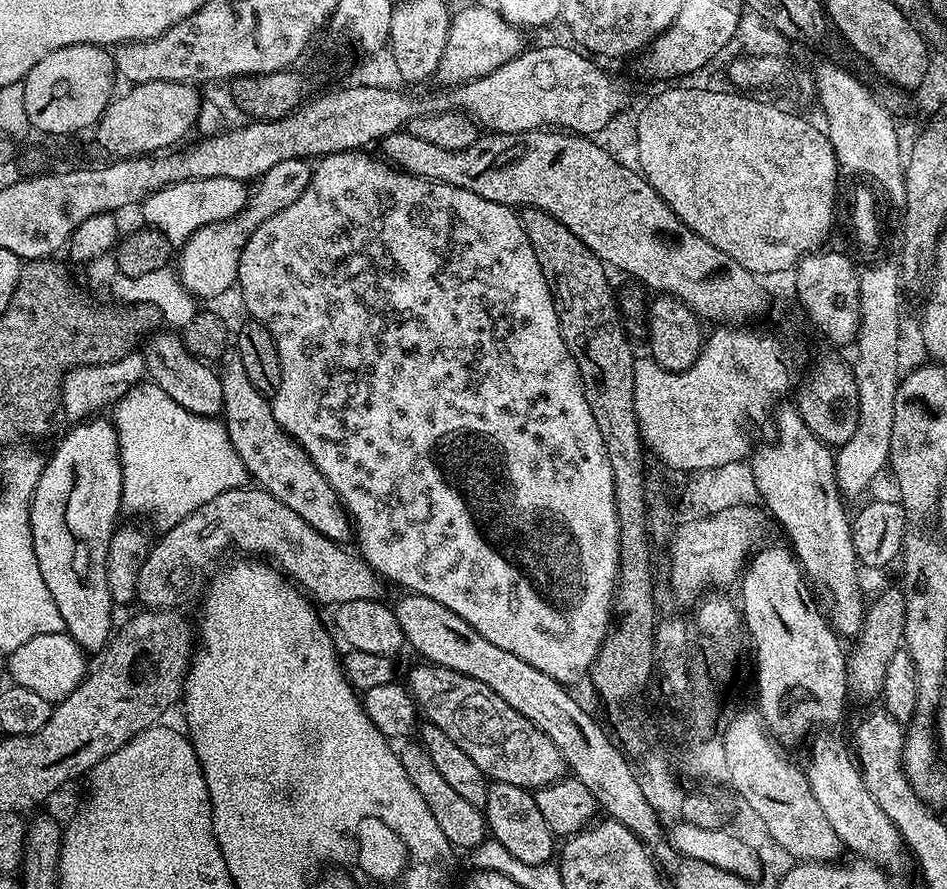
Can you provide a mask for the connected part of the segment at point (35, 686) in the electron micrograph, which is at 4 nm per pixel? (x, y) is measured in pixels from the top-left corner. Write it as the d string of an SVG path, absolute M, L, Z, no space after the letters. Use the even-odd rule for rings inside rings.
M62 631L58 634L38 634L38 638L30 638L30 642L25 642L23 646L18 646L18 650L14 650L7 657L8 672L12 675L10 678L12 684L22 686L26 690L34 690L34 694L46 698L53 702L64 700L70 693L77 688L84 680L86 673L89 671L89 661L86 659L86 653L81 648L73 636L69 636L67 632Z

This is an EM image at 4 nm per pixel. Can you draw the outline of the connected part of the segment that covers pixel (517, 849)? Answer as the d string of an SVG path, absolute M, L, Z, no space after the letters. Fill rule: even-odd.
M492 782L488 786L486 806L482 809L491 839L502 842L521 866L547 864L553 859L552 840L554 833L546 826L546 818L538 811L535 795L527 788L508 782Z

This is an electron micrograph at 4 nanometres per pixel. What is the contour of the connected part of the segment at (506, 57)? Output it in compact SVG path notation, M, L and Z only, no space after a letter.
M476 2L470 8L459 9L452 16L452 29L448 31L446 50L442 50L438 80L444 86L465 84L498 70L498 66L506 66L506 62L525 51L523 35L525 33L509 24L495 7L483 8L480 2Z

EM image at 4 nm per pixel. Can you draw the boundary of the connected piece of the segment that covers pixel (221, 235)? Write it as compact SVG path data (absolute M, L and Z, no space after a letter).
M286 158L286 162L270 166L270 170L266 170L266 174L260 177L255 187L251 189L248 205L241 212L228 220L214 222L210 226L198 229L190 239L179 245L180 261L174 264L174 268L184 289L201 301L212 300L215 296L230 291L231 288L233 291L237 283L238 262L242 258L242 250L250 234L254 234L254 230L258 230L258 226L262 226L266 218L274 218L274 214L286 210L286 206L302 198L302 190L310 186L312 170L313 165L309 161L298 158Z

